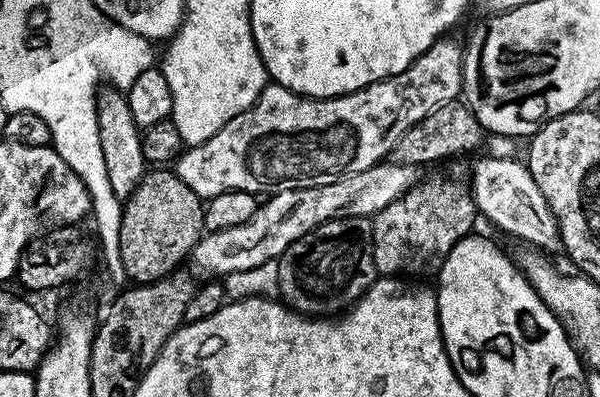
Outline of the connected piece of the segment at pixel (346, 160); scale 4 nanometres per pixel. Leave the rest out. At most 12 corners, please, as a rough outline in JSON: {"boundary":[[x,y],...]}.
{"boundary":[[462,44],[309,98],[269,84],[173,172],[204,200],[379,165],[463,89]]}

